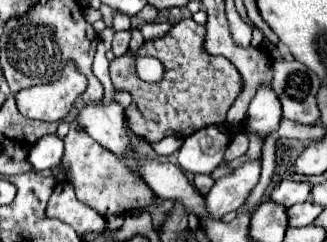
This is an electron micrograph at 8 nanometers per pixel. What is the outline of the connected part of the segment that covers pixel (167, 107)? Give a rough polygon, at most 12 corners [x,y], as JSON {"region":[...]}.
{"region":[[192,18],[138,54],[166,66],[142,82],[134,58],[110,62],[134,103],[129,129],[148,142],[222,126],[244,82],[208,56]]}

